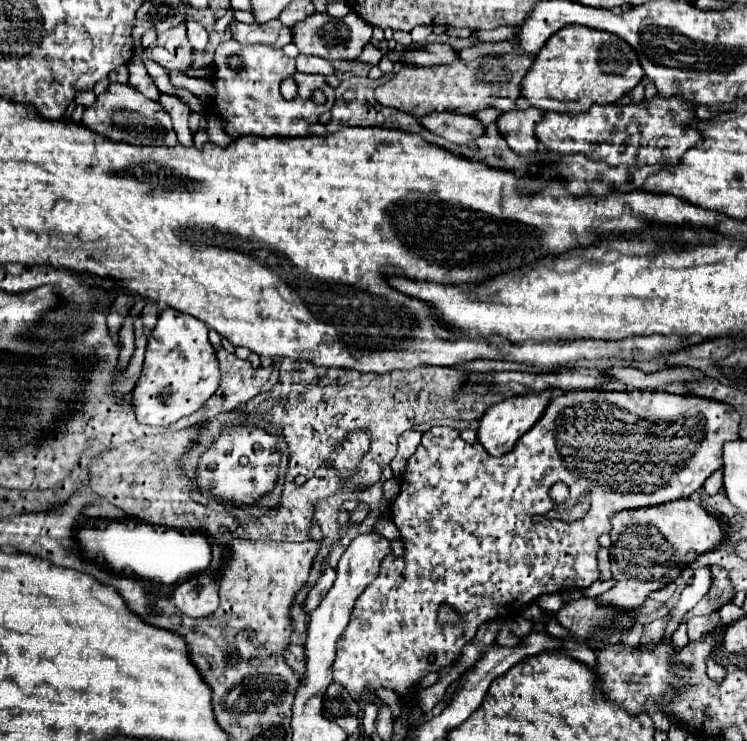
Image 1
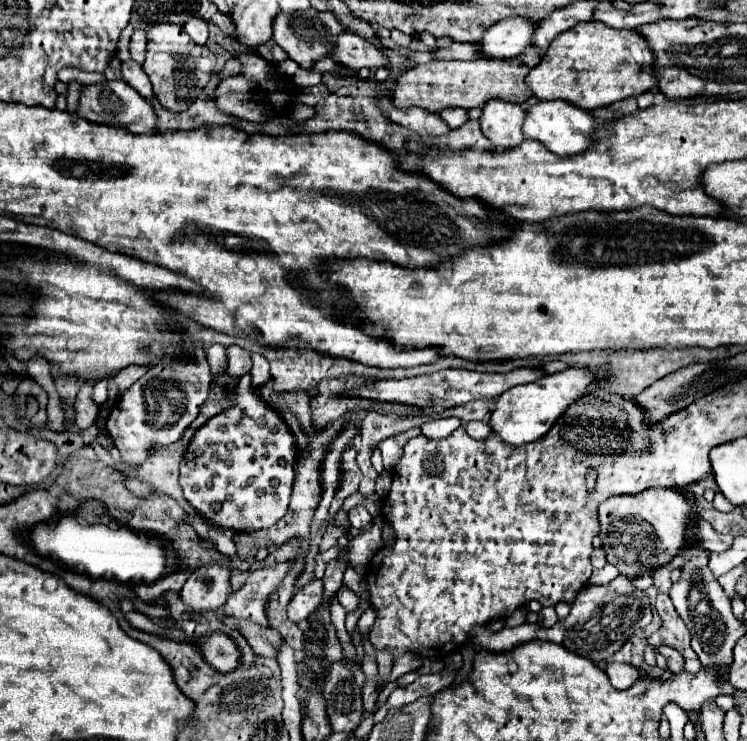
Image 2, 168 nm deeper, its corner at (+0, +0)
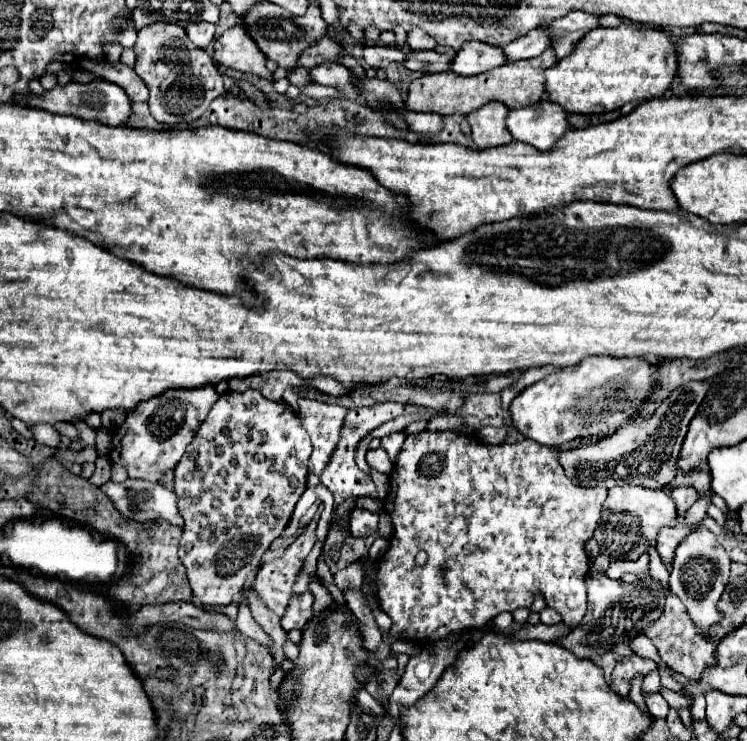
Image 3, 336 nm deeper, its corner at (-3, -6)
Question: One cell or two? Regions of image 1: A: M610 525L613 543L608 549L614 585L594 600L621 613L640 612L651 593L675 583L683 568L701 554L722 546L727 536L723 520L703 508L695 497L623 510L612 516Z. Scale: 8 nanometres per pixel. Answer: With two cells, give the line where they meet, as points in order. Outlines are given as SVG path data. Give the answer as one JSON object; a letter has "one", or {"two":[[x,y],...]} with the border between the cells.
{"A":"one"}

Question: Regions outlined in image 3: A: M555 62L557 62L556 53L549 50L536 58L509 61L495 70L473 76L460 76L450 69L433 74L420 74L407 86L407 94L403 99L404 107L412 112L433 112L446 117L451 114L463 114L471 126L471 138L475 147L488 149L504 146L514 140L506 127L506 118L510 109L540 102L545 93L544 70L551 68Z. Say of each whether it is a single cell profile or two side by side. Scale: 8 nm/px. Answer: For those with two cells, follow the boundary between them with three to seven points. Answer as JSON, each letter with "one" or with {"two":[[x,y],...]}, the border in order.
{"A":{"two":[[509,109],[498,99],[491,99],[465,115]]}}

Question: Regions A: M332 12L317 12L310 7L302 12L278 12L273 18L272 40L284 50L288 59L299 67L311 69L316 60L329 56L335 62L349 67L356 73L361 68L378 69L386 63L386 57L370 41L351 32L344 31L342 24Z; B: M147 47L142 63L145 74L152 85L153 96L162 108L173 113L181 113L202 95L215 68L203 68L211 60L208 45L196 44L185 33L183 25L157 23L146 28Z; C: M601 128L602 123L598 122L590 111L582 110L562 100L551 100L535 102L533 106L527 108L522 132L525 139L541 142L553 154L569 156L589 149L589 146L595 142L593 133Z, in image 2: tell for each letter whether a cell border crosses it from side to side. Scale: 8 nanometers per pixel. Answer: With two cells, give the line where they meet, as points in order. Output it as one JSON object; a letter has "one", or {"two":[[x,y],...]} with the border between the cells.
{"A":{"two":[[344,32],[336,38],[328,55]]},"B":"one","C":"one"}

